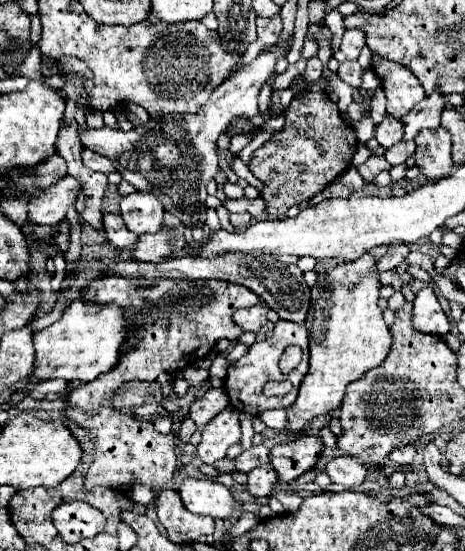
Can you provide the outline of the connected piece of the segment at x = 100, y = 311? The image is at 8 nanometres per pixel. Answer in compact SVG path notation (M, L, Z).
M73 301L61 319L47 329L35 333L35 369L33 375L39 379L65 379L65 381L93 381L97 375L111 371L119 359L121 343L127 339L127 321L119 305L85 303Z

